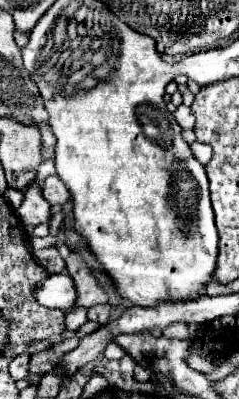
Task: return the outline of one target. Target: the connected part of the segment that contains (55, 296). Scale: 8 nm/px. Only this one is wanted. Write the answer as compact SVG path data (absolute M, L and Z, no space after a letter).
M48 274L34 290L34 298L40 306L60 308L62 312L68 312L74 306L74 296L74 282L70 282L70 276L66 274Z

